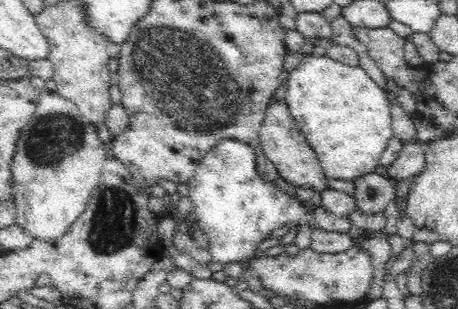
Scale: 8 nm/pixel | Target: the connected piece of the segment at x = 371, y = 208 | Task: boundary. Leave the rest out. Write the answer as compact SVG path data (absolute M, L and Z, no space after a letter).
M376 172L354 177L351 182L356 210L364 215L382 214L395 195L395 182Z

